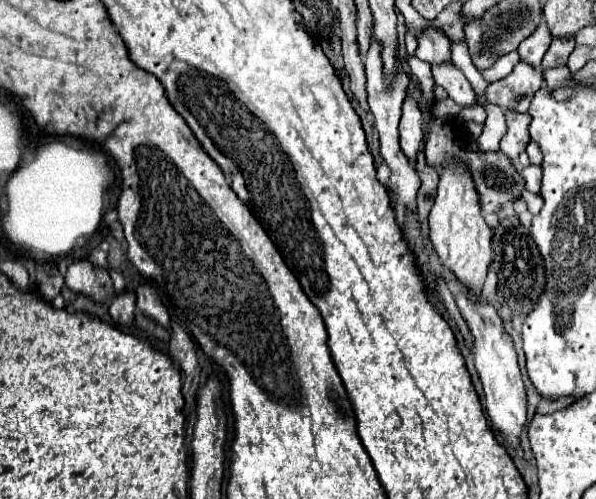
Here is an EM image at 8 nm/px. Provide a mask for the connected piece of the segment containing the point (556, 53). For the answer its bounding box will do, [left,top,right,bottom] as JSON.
[541,38,575,68]

